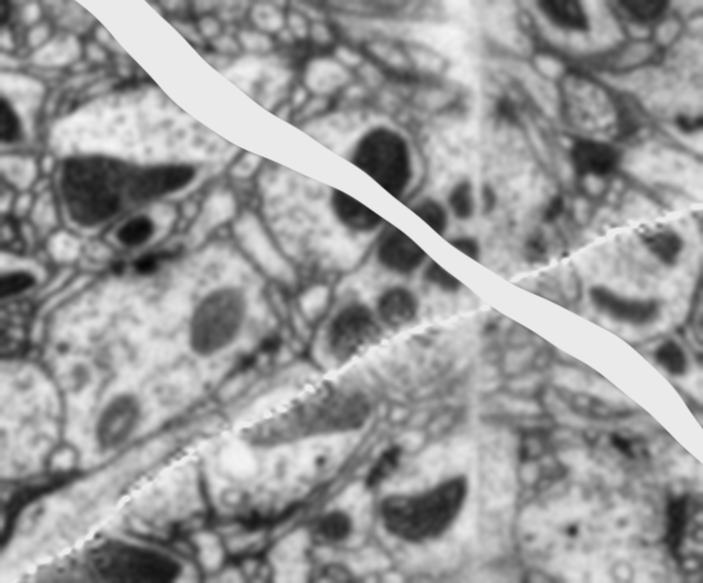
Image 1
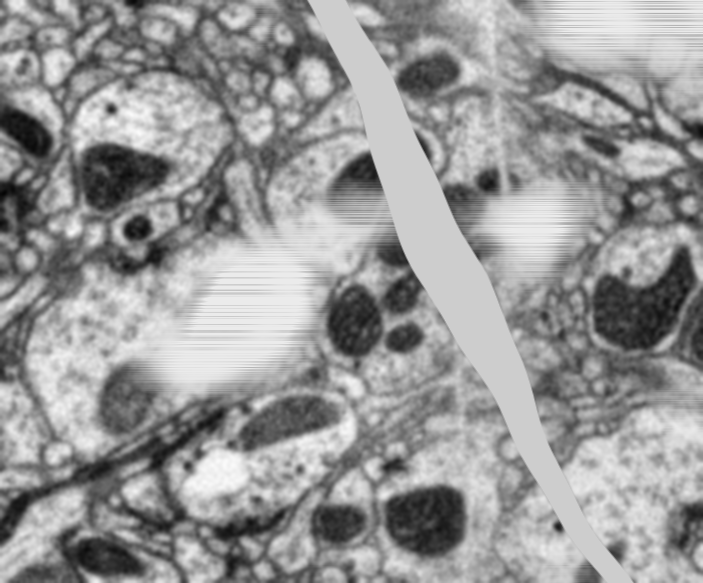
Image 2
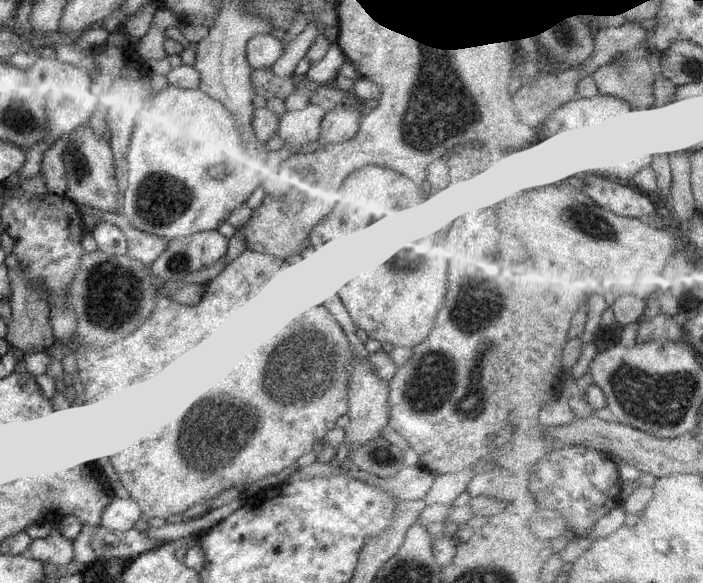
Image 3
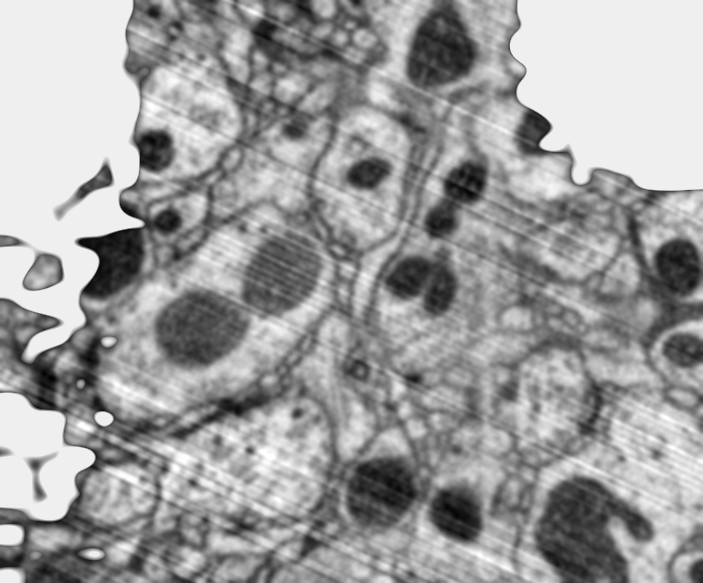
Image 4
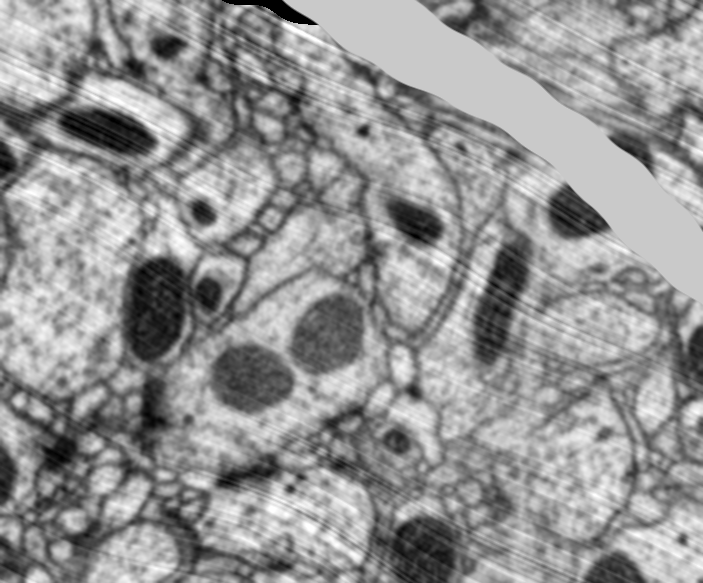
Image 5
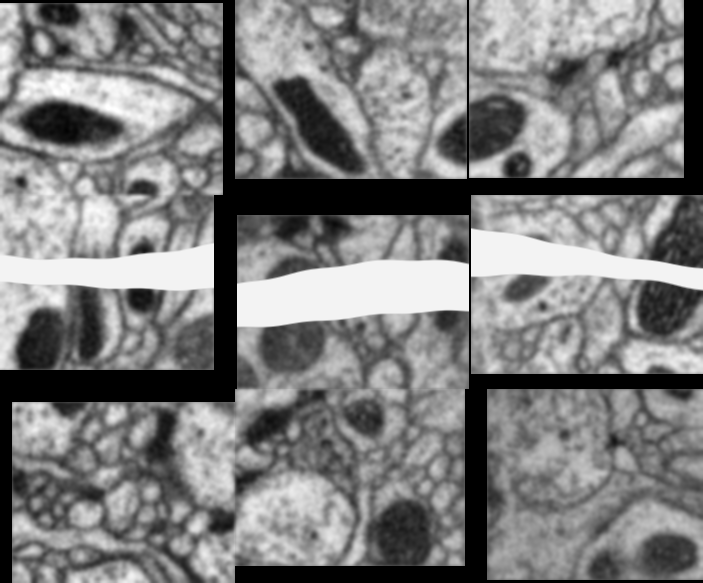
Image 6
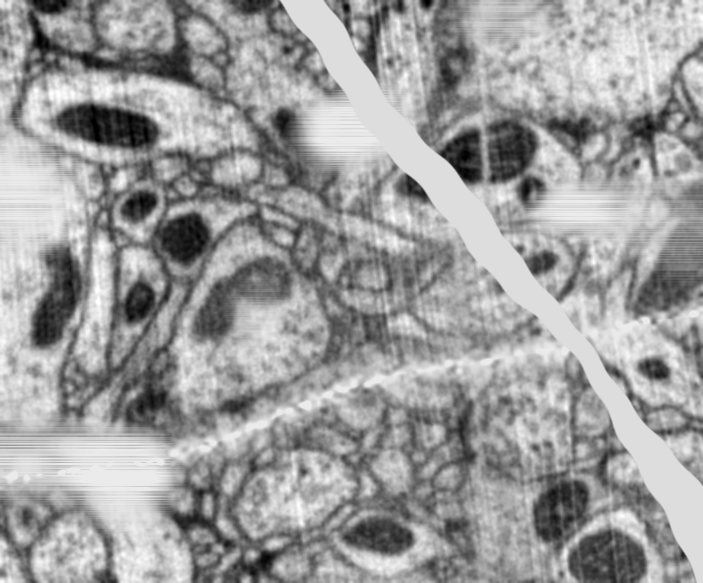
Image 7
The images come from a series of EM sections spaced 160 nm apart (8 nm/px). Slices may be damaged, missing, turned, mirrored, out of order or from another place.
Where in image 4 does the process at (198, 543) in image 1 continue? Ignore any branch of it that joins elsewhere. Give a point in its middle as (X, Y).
(243, 542)

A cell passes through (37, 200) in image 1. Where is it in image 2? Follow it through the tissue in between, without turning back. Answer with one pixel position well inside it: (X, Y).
(58, 195)

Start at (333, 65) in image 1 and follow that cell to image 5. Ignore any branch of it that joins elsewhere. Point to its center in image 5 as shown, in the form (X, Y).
(325, 167)

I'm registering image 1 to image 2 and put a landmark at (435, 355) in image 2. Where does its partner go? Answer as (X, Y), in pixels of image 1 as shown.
(454, 350)

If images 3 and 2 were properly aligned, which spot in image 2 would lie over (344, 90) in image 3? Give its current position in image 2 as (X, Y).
(316, 60)

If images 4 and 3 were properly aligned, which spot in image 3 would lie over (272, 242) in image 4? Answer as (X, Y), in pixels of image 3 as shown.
(305, 332)

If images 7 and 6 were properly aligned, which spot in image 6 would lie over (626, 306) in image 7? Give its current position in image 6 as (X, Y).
(633, 308)

